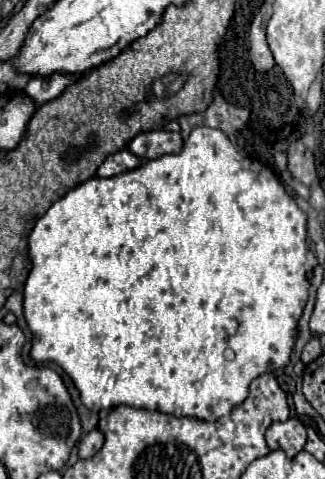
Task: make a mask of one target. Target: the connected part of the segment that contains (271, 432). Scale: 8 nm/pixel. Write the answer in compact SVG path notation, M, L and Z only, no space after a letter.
M298 418L270 424L266 430L266 444L270 450L284 450L288 460L292 460L306 444L304 424Z

